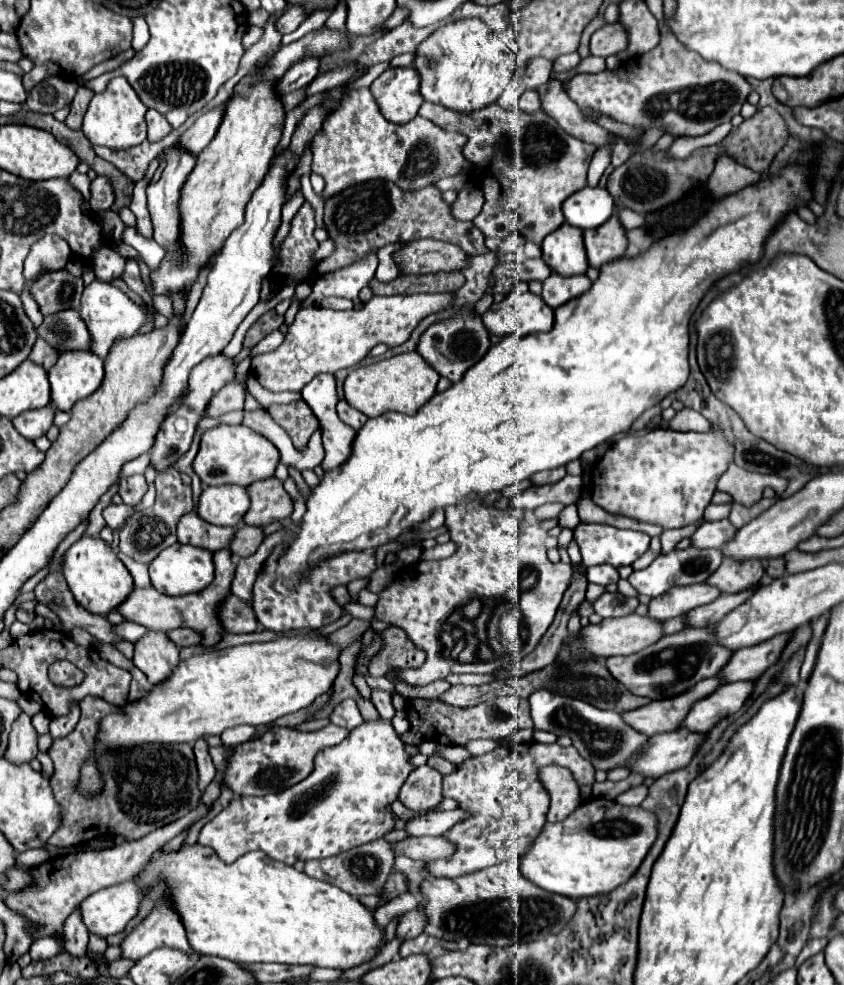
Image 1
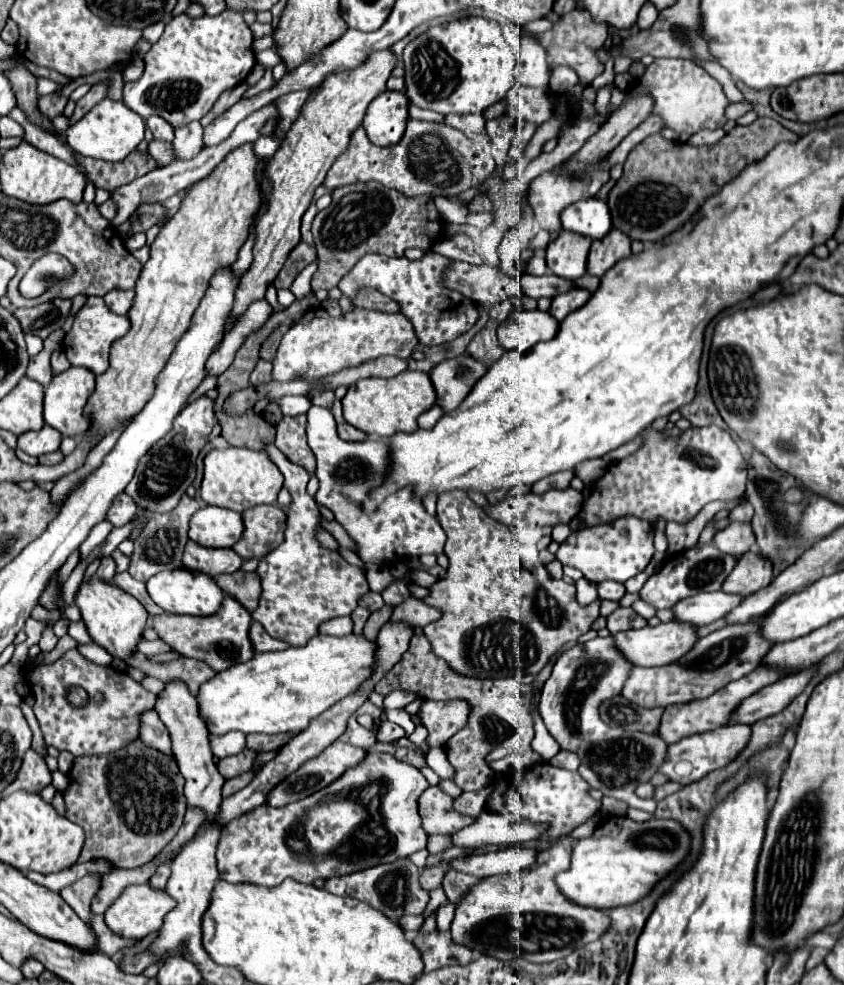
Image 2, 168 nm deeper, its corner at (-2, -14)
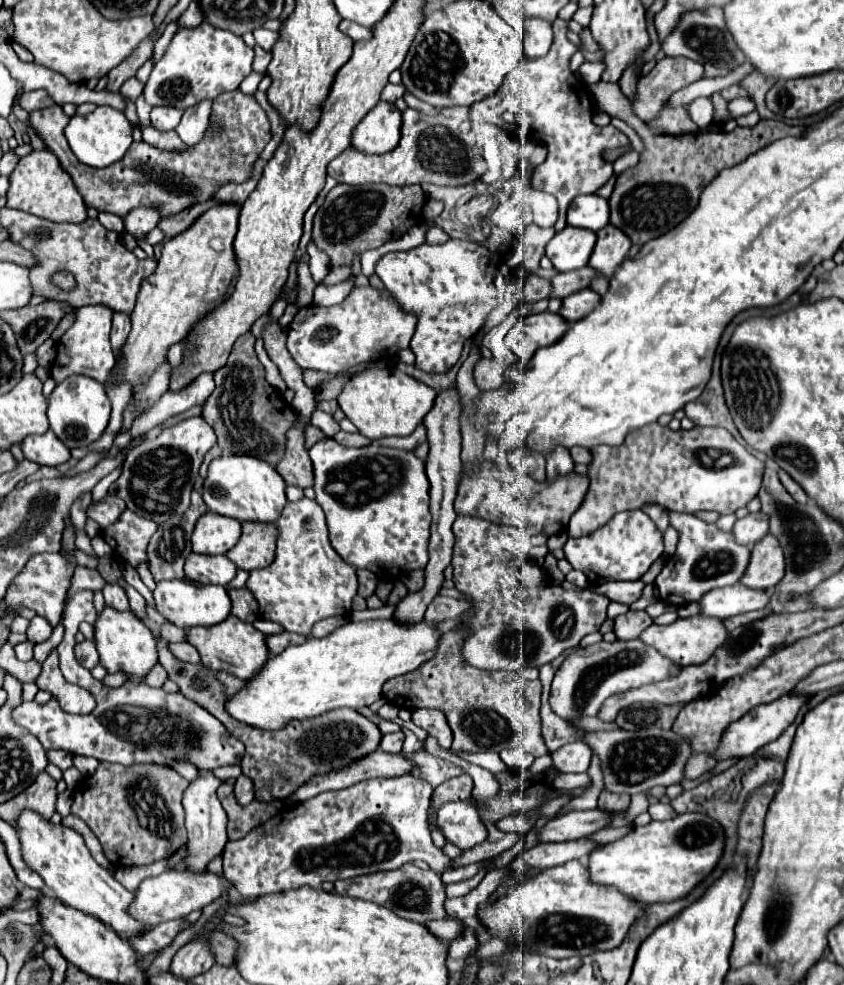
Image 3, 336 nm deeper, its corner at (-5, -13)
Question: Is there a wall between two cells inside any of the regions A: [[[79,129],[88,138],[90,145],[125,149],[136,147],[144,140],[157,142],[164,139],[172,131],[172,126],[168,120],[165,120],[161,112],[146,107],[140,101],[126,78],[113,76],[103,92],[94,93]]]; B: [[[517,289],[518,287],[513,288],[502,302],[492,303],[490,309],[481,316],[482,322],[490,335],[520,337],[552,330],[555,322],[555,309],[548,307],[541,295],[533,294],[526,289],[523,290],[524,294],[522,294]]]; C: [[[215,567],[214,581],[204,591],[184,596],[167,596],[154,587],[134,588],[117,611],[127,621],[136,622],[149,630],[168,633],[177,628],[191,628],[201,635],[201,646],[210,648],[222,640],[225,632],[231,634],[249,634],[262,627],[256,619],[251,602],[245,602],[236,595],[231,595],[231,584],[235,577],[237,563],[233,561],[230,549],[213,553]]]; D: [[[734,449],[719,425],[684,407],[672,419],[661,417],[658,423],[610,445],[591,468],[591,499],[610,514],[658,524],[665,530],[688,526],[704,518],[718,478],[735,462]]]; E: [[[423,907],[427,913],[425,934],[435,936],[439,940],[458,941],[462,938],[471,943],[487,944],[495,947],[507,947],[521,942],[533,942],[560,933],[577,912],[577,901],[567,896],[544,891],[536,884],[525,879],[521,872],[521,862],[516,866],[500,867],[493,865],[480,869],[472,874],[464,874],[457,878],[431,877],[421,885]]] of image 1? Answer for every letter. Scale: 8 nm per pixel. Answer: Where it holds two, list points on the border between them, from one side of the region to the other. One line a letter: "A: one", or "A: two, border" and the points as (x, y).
A: two, border (149, 108), (144, 115), (147, 139)
B: one
C: two, border (230, 595), (217, 609), (217, 617), (225, 631)
D: two, border (712, 424), (706, 431), (657, 428), (641, 435), (629, 435)
E: one

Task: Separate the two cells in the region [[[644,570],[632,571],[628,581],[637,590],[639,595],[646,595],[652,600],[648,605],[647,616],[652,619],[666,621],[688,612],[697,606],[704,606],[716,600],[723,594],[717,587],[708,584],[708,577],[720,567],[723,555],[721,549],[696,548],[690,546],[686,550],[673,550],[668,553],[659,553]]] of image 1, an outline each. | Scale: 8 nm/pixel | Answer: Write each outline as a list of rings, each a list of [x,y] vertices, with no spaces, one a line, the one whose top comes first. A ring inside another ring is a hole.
[[[690,546],[686,550],[675,549],[668,553],[659,553],[657,557],[644,570],[632,571],[631,576],[627,578],[639,595],[646,595],[652,599],[664,595],[673,587],[688,587],[707,582],[708,577],[720,567],[722,559],[724,559],[721,549],[701,549],[696,546]]]
[[[707,582],[689,585],[688,587],[673,587],[649,602],[647,616],[652,619],[666,621],[688,612],[697,606],[704,606],[716,600],[723,594],[717,587]]]

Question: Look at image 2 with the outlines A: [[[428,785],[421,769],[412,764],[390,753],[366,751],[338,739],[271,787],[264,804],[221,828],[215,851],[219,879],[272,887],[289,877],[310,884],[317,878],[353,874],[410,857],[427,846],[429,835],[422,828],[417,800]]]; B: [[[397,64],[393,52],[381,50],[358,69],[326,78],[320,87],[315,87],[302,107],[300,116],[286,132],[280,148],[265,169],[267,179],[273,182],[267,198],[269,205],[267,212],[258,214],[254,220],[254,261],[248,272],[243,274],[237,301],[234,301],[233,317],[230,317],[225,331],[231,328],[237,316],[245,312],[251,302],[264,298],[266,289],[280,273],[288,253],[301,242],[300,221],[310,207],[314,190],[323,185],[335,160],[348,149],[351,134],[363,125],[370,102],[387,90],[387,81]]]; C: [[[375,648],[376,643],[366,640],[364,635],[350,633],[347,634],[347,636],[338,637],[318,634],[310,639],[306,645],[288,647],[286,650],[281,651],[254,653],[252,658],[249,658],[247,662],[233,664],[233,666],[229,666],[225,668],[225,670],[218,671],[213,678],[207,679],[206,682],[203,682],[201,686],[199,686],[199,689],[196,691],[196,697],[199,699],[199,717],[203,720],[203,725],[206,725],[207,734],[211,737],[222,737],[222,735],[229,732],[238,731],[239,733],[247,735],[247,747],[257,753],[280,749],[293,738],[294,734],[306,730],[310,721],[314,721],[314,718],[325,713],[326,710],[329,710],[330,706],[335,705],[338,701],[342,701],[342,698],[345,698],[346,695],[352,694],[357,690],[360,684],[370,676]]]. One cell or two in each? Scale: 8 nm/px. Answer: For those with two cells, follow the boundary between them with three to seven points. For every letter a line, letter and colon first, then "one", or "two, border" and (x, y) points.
A: two, border (367, 751), (360, 761), (346, 768), (328, 785), (316, 792), (282, 806), (264, 803)
B: one
C: two, border (293, 734), (291, 732), (283, 734), (250, 733), (247, 736)

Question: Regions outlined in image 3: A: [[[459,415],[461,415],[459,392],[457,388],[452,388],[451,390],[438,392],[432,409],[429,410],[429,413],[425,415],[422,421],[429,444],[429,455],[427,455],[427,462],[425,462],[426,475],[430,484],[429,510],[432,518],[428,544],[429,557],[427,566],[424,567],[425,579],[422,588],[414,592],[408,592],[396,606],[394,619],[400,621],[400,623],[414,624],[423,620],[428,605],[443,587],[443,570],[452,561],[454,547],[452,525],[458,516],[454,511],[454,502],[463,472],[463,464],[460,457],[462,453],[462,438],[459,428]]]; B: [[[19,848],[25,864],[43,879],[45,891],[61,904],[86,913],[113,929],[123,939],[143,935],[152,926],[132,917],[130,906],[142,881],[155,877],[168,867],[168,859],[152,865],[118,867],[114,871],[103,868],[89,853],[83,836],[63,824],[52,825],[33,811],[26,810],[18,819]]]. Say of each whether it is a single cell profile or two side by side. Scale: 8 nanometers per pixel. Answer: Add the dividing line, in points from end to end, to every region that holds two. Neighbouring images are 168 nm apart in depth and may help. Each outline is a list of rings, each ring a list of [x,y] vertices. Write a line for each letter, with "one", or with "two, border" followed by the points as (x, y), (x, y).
A: one
B: two, border (113, 871), (113, 875), (129, 890), (134, 892)

